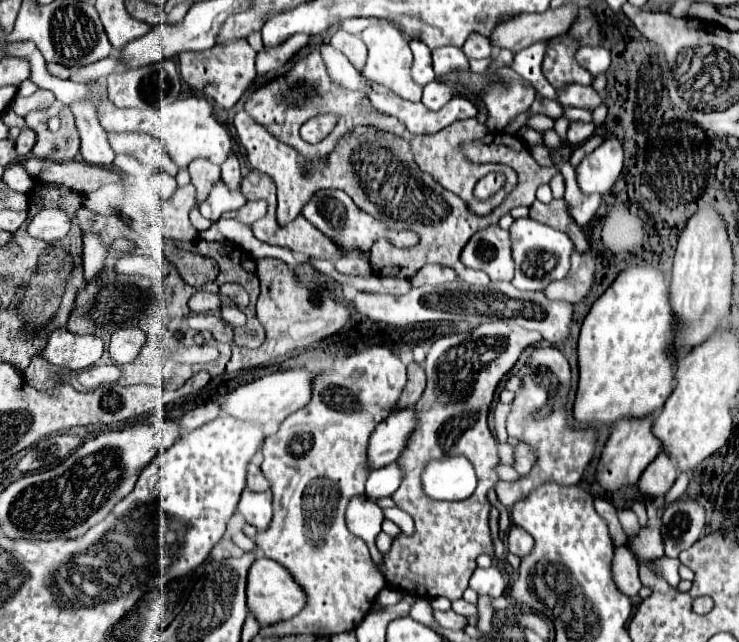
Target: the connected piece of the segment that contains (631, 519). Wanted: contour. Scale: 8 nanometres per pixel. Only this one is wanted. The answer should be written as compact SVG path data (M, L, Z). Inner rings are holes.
M620 510L620 516L624 516L624 520L620 518L620 522L626 532L626 546L630 548L630 538L634 534L634 526L638 526L638 520L636 520L636 514L632 514L632 510Z

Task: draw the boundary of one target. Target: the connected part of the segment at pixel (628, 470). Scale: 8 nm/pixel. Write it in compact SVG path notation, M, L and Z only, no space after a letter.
M642 418L642 420L618 420L610 436L602 448L600 462L596 468L596 482L604 490L620 490L620 488L630 488L638 482L640 474L644 468L658 456L660 452L660 442L652 434L652 418Z

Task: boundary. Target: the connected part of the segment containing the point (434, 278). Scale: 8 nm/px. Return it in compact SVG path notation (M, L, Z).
M426 264L410 278L410 284L422 286L422 284L442 284L442 282L454 282L454 280L460 280L454 270L438 264Z

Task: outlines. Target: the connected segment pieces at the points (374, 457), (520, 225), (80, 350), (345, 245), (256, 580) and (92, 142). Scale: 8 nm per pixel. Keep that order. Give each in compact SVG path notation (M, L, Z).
M414 410L394 412L382 420L382 424L378 424L378 428L372 432L366 452L370 470L392 464L402 454L410 430L414 430Z
M518 218L508 228L512 242L512 258L516 264L516 276L512 286L518 290L544 290L552 280L562 280L570 270L570 254L574 252L572 240L532 218Z
M58 330L50 336L48 346L44 350L44 358L50 364L62 368L64 372L70 372L80 368L80 365L86 365L84 368L88 368L90 364L94 364L94 360L102 356L102 348L104 344L96 336L78 336L66 330Z
M320 190L312 196L312 200L306 204L302 216L314 226L318 228L322 234L326 234L330 240L334 240L334 244L338 244L338 250L348 256L352 252L360 252L364 256L370 254L370 248L376 240L386 238L390 240L396 248L412 248L414 244L418 244L418 234L410 232L410 230L392 230L386 224L382 224L382 220L362 212L348 194L344 194L342 190Z
M258 556L256 562L252 564L252 568L248 572L246 596L248 596L248 610L254 614L254 618L258 620L260 626L270 626L270 624L276 624L282 620L290 620L306 606L306 596L304 596L302 588L294 582L290 572L266 556Z
M92 102L72 104L72 114L76 118L76 126L80 132L82 148L80 154L88 164L94 166L110 166L114 160L114 150L108 144L106 130L100 126L96 108Z

